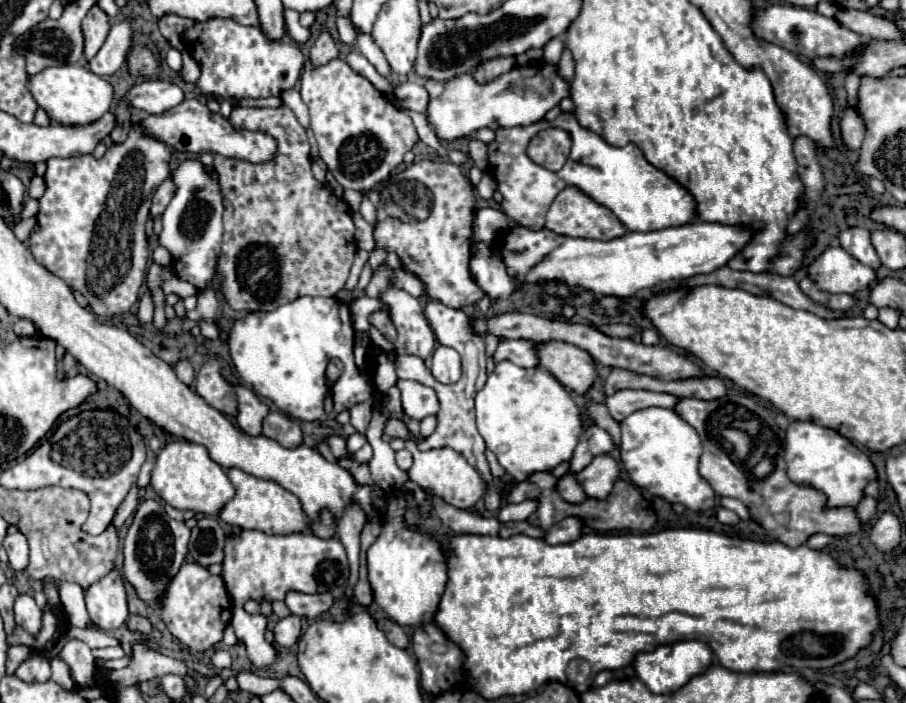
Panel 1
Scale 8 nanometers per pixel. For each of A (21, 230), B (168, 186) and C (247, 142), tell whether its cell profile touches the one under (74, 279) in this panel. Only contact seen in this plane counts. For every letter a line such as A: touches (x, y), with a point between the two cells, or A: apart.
A: touches (33, 229)
B: touches (153, 193)
C: touches (153, 137)

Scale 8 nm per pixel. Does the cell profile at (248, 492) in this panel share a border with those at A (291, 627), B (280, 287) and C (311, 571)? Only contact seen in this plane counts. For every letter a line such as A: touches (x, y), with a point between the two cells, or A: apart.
A: apart
B: apart
C: touches (274, 534)

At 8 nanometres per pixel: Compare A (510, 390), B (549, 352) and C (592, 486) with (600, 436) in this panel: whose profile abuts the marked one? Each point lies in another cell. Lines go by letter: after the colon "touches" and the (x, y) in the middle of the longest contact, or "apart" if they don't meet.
A: touches (576, 446)
B: apart
C: touches (592, 460)

